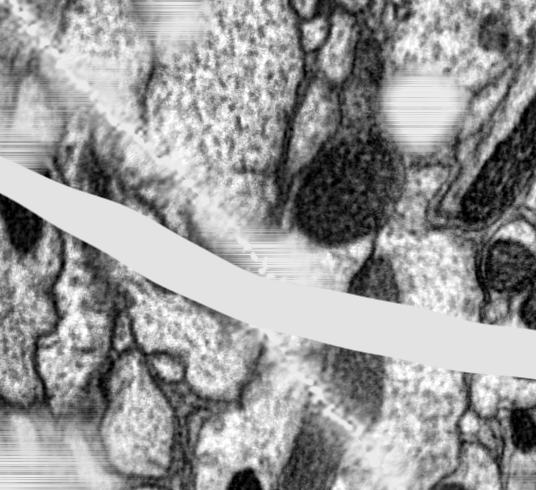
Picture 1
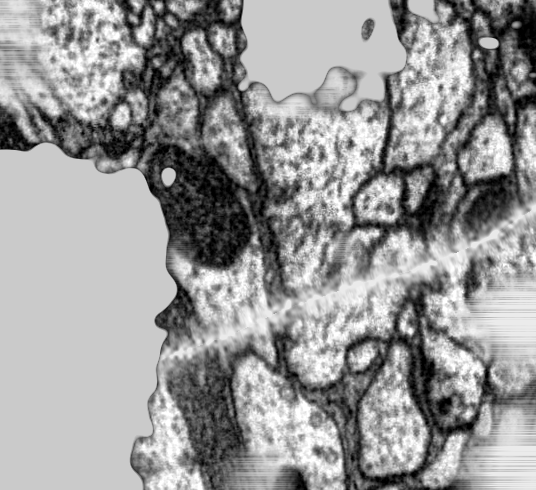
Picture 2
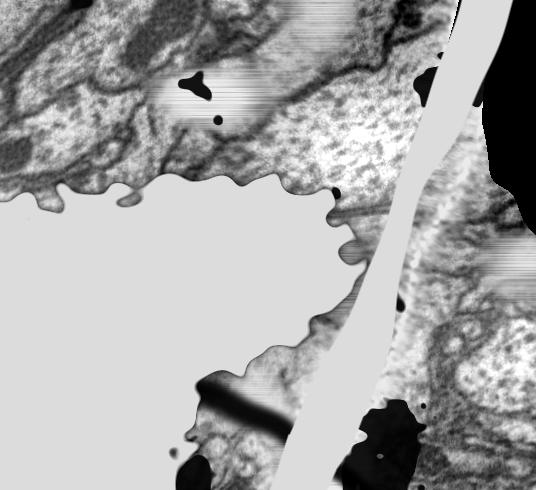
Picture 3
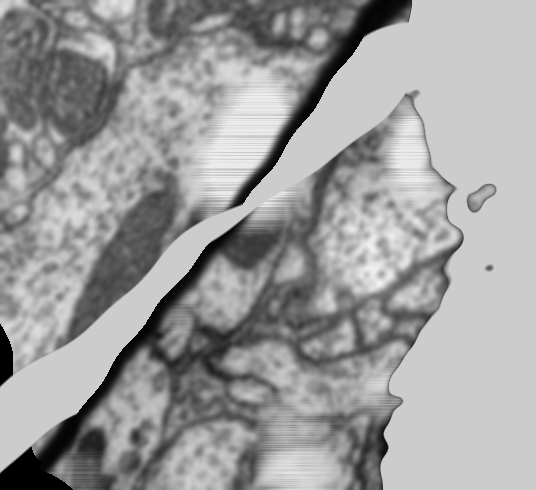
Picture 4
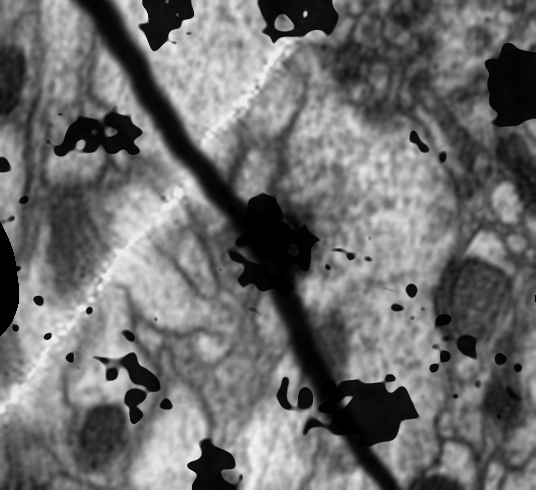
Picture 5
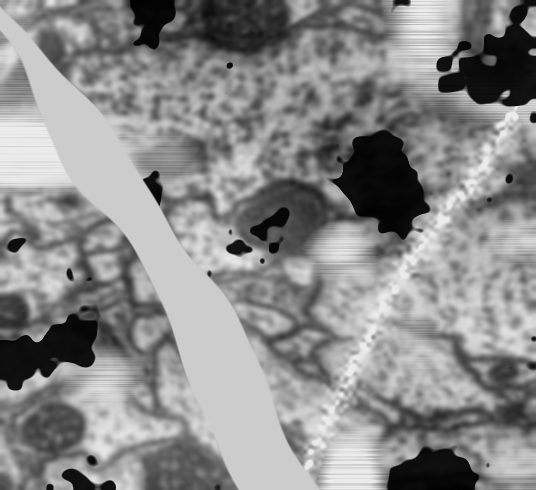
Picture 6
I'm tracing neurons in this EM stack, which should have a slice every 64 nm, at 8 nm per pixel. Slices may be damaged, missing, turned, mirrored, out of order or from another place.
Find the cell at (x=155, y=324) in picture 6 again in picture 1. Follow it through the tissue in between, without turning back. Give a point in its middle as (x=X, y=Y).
(x=169, y=371)

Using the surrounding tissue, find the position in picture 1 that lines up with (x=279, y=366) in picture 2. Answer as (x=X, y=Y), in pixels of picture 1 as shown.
(x=255, y=374)

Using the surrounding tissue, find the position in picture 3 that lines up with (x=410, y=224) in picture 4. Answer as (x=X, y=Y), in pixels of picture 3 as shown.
(x=342, y=127)

